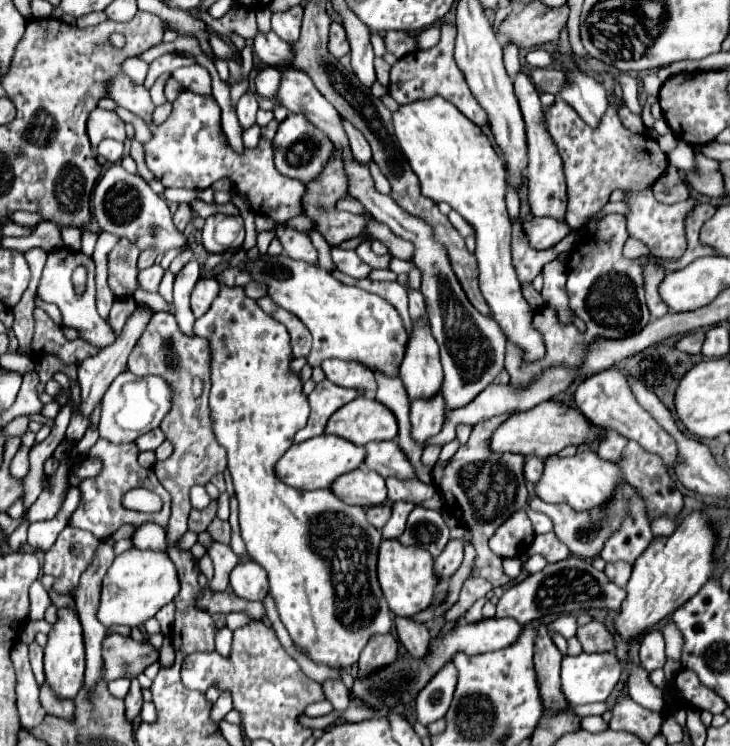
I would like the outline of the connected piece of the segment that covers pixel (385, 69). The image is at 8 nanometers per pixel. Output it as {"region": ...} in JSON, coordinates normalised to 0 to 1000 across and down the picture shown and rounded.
{"region":[[[514,78],[514,97],[516,97],[516,107],[530,115],[533,113],[533,94],[536,88],[525,80],[525,78]]]}

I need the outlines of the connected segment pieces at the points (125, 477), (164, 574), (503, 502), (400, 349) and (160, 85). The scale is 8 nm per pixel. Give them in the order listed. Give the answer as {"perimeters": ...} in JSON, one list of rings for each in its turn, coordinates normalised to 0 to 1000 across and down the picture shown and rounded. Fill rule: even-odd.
{"perimeters":[[[[141,587],[133,590],[133,595],[125,601],[122,611],[136,611],[141,617],[141,633],[133,638],[133,641],[122,641],[122,643],[114,643],[108,649],[111,654],[111,678],[100,686],[100,692],[95,694],[95,702],[103,705],[103,708],[111,708],[111,710],[122,710],[127,713],[136,724],[138,721],[149,721],[152,716],[158,716],[168,702],[179,702],[185,710],[201,700],[212,700],[223,708],[229,708],[229,700],[232,700],[232,689],[234,689],[234,665],[232,660],[221,651],[221,646],[215,643],[215,638],[210,635],[207,627],[193,627],[188,622],[188,611],[190,611],[190,603],[188,598],[179,592],[179,595],[149,595],[144,592]],[[179,654],[201,654],[212,662],[221,665],[223,670],[223,684],[215,686],[215,689],[193,689],[193,686],[179,686],[174,681],[168,681],[166,676],[166,668],[174,657]]],[[[174,737],[160,745],[141,775],[138,804],[133,815],[133,831],[149,845],[152,839],[193,839],[210,828],[226,810],[232,810],[245,791],[245,775],[237,753],[226,740],[207,737]]],[[[675,560],[670,566],[659,566],[659,571],[651,571],[642,592],[626,603],[626,609],[610,622],[610,627],[596,625],[593,633],[593,646],[612,673],[610,676],[612,686],[618,686],[634,705],[640,705],[648,713],[648,735],[653,740],[648,772],[659,772],[670,777],[678,788],[703,780],[703,775],[697,775],[689,767],[689,756],[684,745],[667,745],[664,740],[667,724],[673,721],[675,710],[681,710],[681,705],[686,705],[686,700],[692,700],[692,694],[697,694],[697,689],[703,689],[703,684],[711,681],[722,684],[733,713],[758,710],[758,700],[747,689],[730,686],[722,676],[719,638],[714,633],[714,622],[719,614],[711,609],[673,609],[670,598],[664,598],[664,592],[670,592],[670,582],[675,582],[675,576],[686,566],[689,560]]],[[[360,340],[349,351],[336,351],[349,378],[368,383],[368,397],[390,416],[404,421],[429,448],[429,469],[421,485],[432,493],[448,480],[492,485],[511,499],[547,504],[547,491],[558,469],[558,442],[547,418],[522,397],[505,394],[489,383],[462,378],[434,354],[401,349],[390,340]]],[[[232,97],[229,99],[221,99],[218,105],[215,105],[215,110],[210,113],[210,118],[204,121],[207,123],[207,131],[210,131],[210,137],[212,137],[212,142],[218,142],[218,139],[223,139],[226,137],[226,126],[223,126],[223,118],[226,118],[226,110],[232,107]]]]}

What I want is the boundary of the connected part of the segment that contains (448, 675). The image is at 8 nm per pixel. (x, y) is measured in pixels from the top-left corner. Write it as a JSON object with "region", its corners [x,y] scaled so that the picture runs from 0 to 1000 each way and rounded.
{"region":[[[615,887],[577,925],[577,930],[568,938],[568,952],[571,952],[571,965],[579,973],[588,973],[590,968],[610,962],[615,944],[621,938],[623,917],[626,917],[626,895]]]}

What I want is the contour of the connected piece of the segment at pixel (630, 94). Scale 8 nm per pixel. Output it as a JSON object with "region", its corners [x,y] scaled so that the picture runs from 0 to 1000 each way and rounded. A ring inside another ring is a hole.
{"region":[[[845,99],[845,107],[851,110],[851,115],[853,115],[853,133],[859,141],[859,143],[870,153],[879,153],[879,143],[874,143],[874,106],[867,105],[867,102],[862,102],[862,99]]]}

